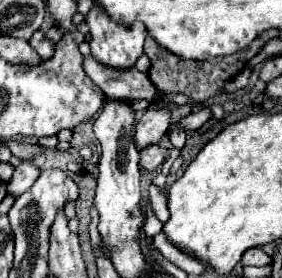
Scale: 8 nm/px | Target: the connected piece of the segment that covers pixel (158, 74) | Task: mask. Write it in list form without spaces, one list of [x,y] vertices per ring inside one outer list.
[[[151,35],[147,37],[145,53],[151,59],[149,77],[153,79],[153,85],[159,91],[163,91],[163,93],[185,93],[187,97],[191,97],[195,101],[207,101],[207,99],[219,95],[223,89],[223,83],[227,79],[235,77],[245,67],[245,61],[249,57],[253,57],[253,53],[247,53],[247,49],[243,49],[235,55],[215,57],[215,59],[207,59],[207,61],[185,61],[185,59],[179,59],[177,55],[173,55],[171,51],[167,51],[165,47],[161,47]]]

